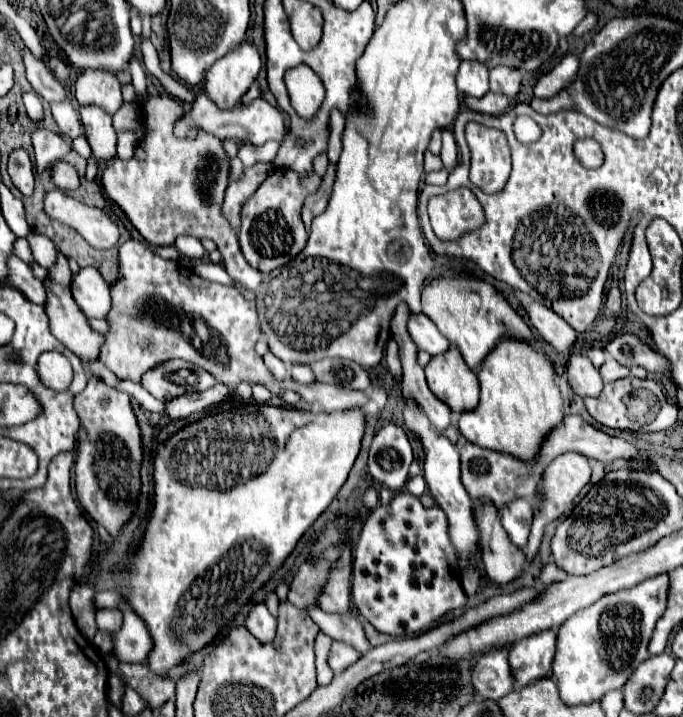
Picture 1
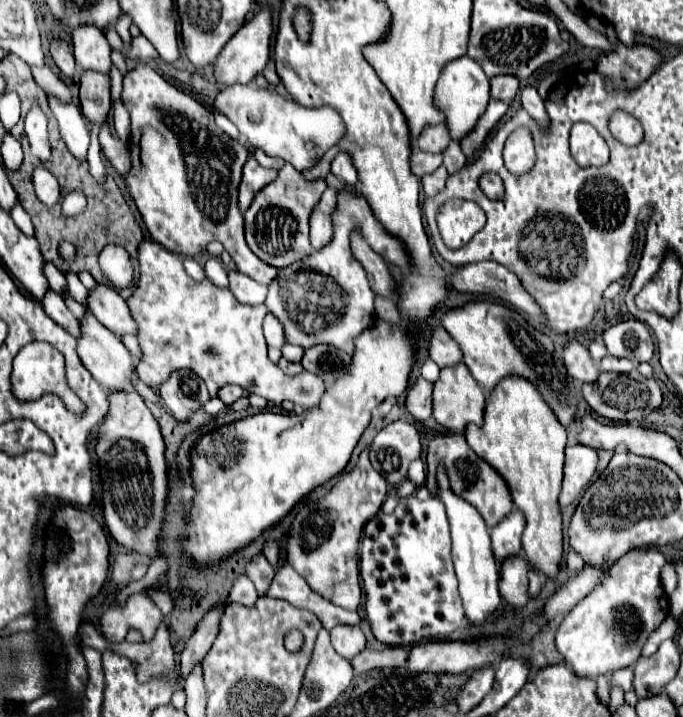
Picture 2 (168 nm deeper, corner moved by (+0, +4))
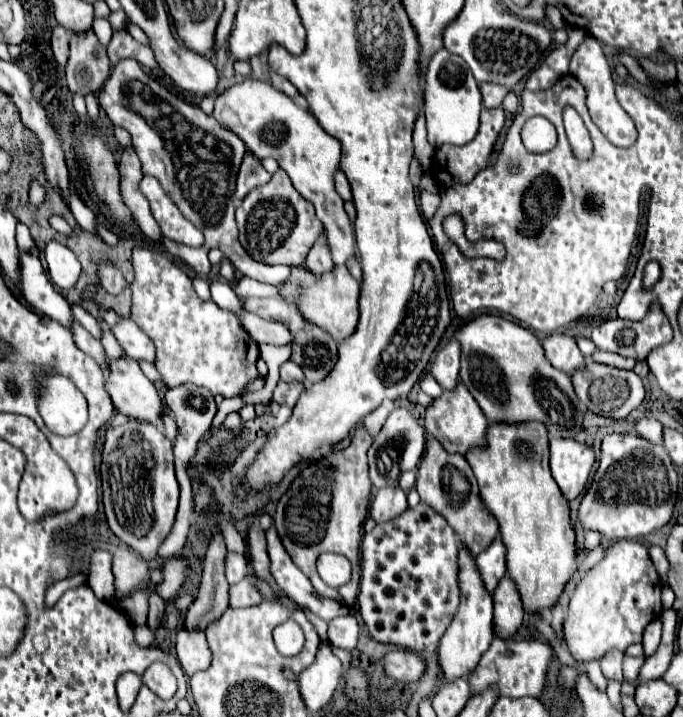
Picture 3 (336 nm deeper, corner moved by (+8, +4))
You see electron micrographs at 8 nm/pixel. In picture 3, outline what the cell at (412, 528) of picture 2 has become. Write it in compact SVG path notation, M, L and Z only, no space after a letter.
M420 503L404 511L392 523L380 523L362 539L358 611L380 643L392 643L410 651L436 651L440 637L460 605L458 541L452 527L428 505Z

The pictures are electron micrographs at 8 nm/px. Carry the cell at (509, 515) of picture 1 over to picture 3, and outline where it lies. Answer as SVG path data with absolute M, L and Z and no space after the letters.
M496 539L492 547L488 547L476 557L476 567L484 581L486 591L494 593L496 585L504 577L504 545L500 543L500 539Z

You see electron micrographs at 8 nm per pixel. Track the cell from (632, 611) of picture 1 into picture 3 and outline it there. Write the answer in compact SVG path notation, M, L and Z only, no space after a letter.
M616 541L606 549L606 557L584 573L574 589L564 621L564 641L570 653L586 663L600 659L608 651L626 651L632 643L642 643L644 627L662 613L662 581L652 567L648 547L640 541Z

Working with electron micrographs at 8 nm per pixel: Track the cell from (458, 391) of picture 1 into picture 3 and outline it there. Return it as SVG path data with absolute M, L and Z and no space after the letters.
M458 383L456 391L444 391L438 399L434 399L434 403L426 409L424 425L428 433L436 437L448 453L466 455L474 447L486 447L486 431L490 423L488 419L484 419L484 413L472 399L470 391L462 383Z

